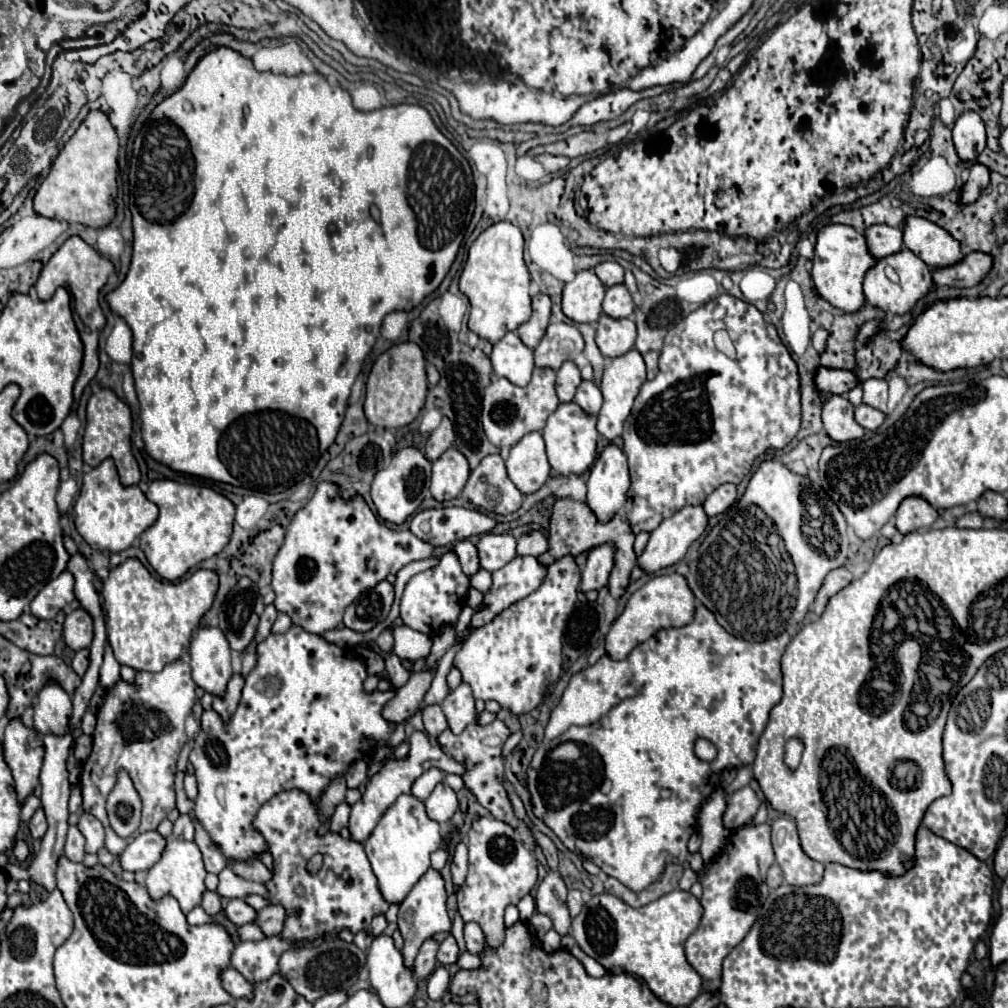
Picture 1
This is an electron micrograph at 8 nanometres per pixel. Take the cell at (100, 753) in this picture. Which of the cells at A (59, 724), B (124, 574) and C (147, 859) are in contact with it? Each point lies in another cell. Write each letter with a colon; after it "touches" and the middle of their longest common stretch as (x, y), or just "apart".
A: apart
B: touches (159, 670)
C: touches (146, 831)

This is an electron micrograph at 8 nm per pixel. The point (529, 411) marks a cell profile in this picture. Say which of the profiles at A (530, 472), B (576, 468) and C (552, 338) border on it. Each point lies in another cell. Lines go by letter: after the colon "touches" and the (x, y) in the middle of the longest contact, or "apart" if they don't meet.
A: touches (524, 435)
B: touches (548, 417)
C: touches (545, 367)

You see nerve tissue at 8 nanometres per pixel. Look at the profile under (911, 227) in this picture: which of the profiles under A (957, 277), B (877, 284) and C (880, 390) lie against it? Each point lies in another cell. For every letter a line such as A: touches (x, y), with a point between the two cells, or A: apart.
A: touches (951, 264)
B: touches (919, 258)
C: apart

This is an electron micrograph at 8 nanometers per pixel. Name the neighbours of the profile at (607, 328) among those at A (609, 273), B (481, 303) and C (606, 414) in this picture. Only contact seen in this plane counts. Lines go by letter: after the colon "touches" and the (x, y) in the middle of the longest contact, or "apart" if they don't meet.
A: apart
B: apart
C: touches (620, 355)

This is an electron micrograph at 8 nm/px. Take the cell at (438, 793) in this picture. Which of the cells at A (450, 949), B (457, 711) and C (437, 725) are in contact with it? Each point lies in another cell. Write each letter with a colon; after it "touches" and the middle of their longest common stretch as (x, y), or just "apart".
A: apart
B: apart
C: apart

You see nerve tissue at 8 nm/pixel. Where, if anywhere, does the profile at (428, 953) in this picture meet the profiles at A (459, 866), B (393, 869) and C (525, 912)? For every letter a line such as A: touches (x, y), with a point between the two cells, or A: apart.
A: apart
B: apart
C: apart

